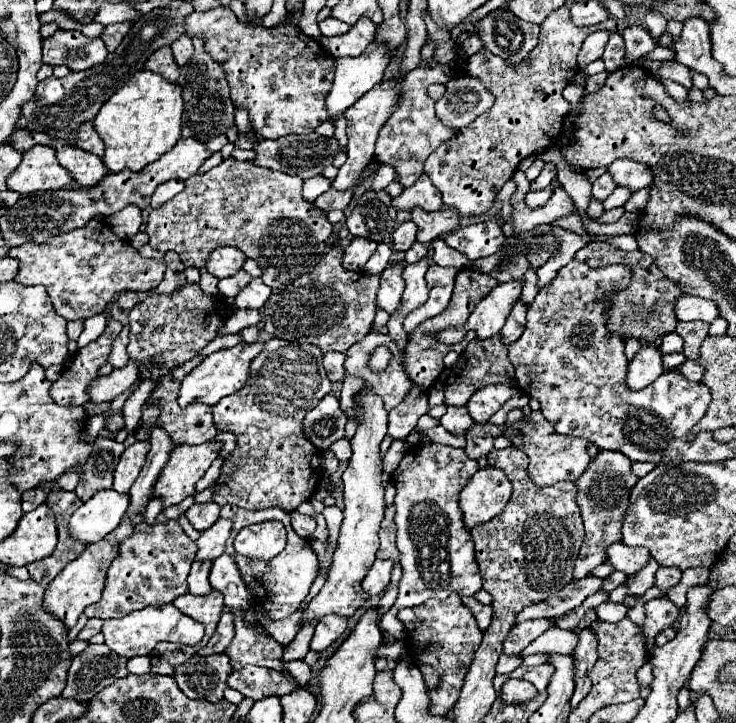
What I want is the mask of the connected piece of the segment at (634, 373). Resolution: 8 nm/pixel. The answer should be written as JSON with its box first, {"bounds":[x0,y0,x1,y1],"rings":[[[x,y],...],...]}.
{"bounds":[628,345,664,389],"rings":[[[642,345],[636,357],[630,361],[628,371],[628,387],[632,389],[644,389],[648,387],[656,377],[660,377],[664,371],[662,367],[662,351],[652,345]]]}

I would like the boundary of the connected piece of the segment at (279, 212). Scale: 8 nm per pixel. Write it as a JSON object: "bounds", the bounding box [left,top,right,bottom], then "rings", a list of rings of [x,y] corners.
{"bounds":[148,159,332,289],"rings":[[[226,159],[218,167],[210,169],[204,175],[192,175],[186,179],[186,189],[166,201],[162,207],[152,209],[148,215],[148,237],[150,245],[160,251],[176,251],[180,261],[186,267],[204,267],[208,255],[216,247],[232,245],[238,247],[248,259],[254,259],[264,275],[262,281],[278,289],[302,273],[308,273],[318,259],[324,255],[328,247],[328,239],[332,235],[332,223],[328,221],[326,213],[316,209],[302,197],[304,181],[300,177],[272,171],[264,167],[256,167],[250,161],[234,161]]]}

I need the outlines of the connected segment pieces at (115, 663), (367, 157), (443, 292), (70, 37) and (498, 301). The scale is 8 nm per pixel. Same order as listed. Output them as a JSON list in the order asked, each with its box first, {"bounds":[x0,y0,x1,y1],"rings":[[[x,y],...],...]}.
[{"bounds":[62,645,128,701],"rings":[[[88,645],[72,659],[68,683],[62,697],[90,701],[104,687],[128,675],[126,661],[128,659],[116,655],[106,645]]]},{"bounds":[332,79,400,191],"rings":[[[392,79],[392,81],[382,81],[376,87],[372,87],[366,95],[362,95],[362,99],[358,99],[344,113],[346,119],[348,119],[348,159],[340,167],[336,179],[332,181],[334,189],[344,191],[344,189],[352,189],[354,187],[354,181],[358,179],[358,175],[362,173],[362,169],[374,157],[374,143],[376,143],[378,133],[380,133],[380,127],[388,121],[390,113],[396,109],[398,103],[400,103],[400,85],[398,85],[398,79]]]},{"bounds":[404,263,458,333],"rings":[[[436,263],[430,265],[428,273],[426,273],[426,281],[428,281],[428,289],[430,289],[430,297],[428,301],[418,307],[416,311],[412,311],[406,321],[404,321],[404,329],[408,333],[412,333],[422,321],[430,319],[432,315],[442,313],[452,297],[452,289],[454,289],[454,279],[456,279],[458,271],[452,267],[440,267]]]},{"bounds":[42,31,108,71],"rings":[[[56,31],[50,39],[42,41],[42,61],[56,67],[66,65],[70,71],[84,71],[102,63],[108,55],[100,37],[86,37],[82,31]]]},{"bounds":[468,279,522,339],"rings":[[[522,279],[500,283],[488,297],[482,299],[480,305],[476,305],[468,319],[468,327],[478,333],[478,339],[488,339],[500,333],[512,311],[512,303],[516,303],[522,295],[522,287]]]}]

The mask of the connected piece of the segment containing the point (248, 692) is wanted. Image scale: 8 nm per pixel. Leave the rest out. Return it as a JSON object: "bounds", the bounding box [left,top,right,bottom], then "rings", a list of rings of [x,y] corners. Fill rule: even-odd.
{"bounds":[228,665,296,701],"rings":[[[248,665],[244,669],[232,671],[228,677],[228,687],[240,691],[244,697],[258,701],[272,695],[282,697],[292,693],[296,689],[296,681],[290,675],[282,675],[274,669]]]}

